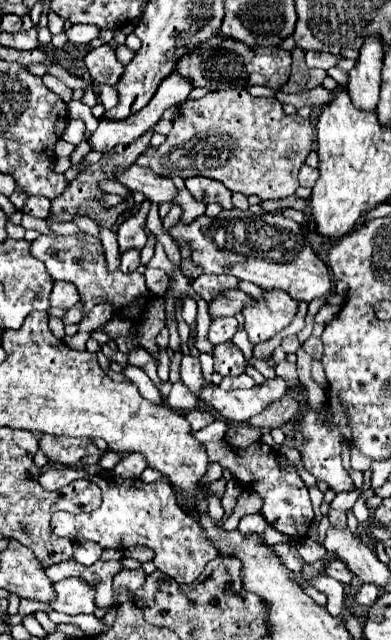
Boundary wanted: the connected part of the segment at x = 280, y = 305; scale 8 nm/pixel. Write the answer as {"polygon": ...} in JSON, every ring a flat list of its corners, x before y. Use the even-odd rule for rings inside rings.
{"polygon":[[271,290,265,292,263,298,257,298,257,304,243,308,243,316,245,316,245,332,249,334,249,342,255,346,259,342,265,342,269,338,273,338,275,334,279,334,285,326,289,326,289,322,293,320,293,316,297,314,297,302,283,290]]}

